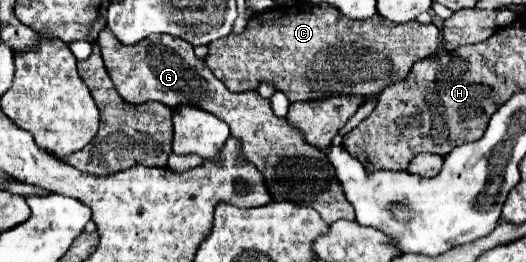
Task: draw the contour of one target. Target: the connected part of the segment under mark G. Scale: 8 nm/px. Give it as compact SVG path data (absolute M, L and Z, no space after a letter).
M104 28L100 32L98 46L102 48L106 70L118 94L128 104L156 100L170 108L188 104L216 114L230 126L232 136L242 140L242 158L256 164L256 168L264 174L274 200L312 206L328 224L340 218L354 220L354 208L346 200L326 152L310 146L286 118L276 118L270 102L258 92L230 92L222 82L218 82L206 62L196 58L194 48L186 40L168 34L152 34L136 46L122 46L110 30Z

